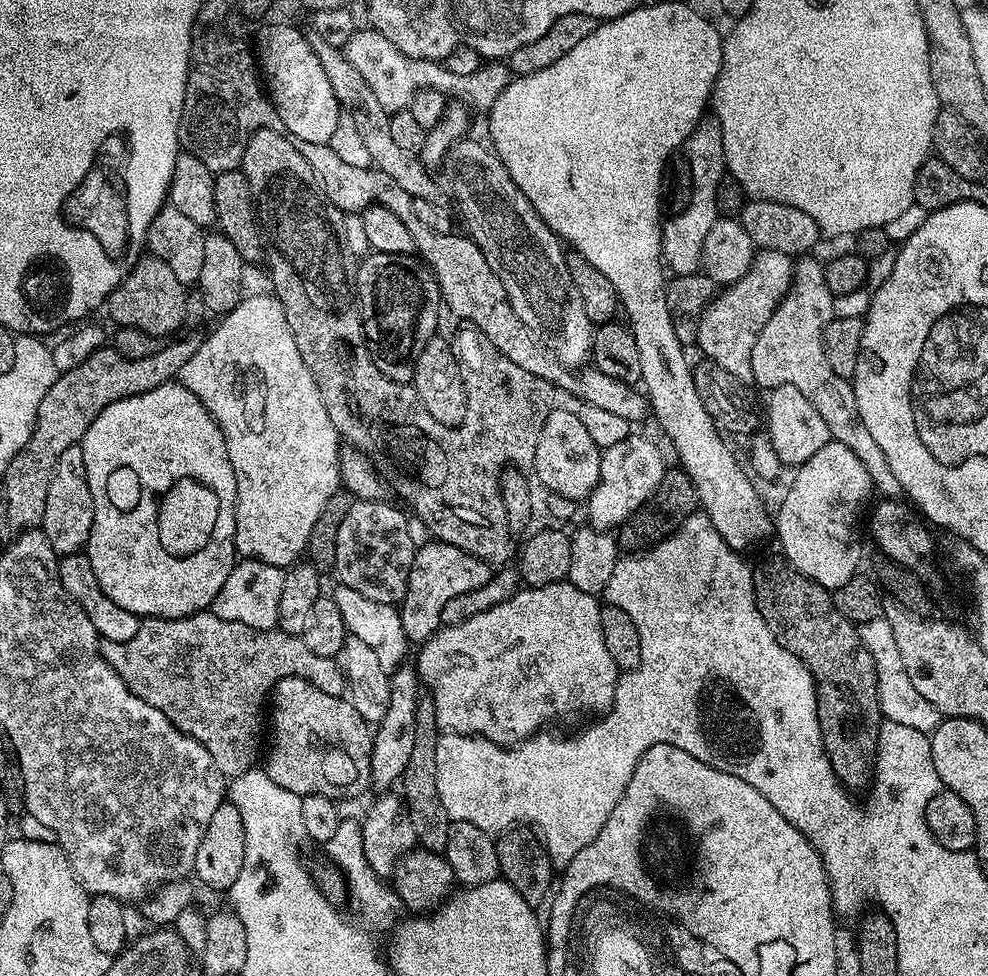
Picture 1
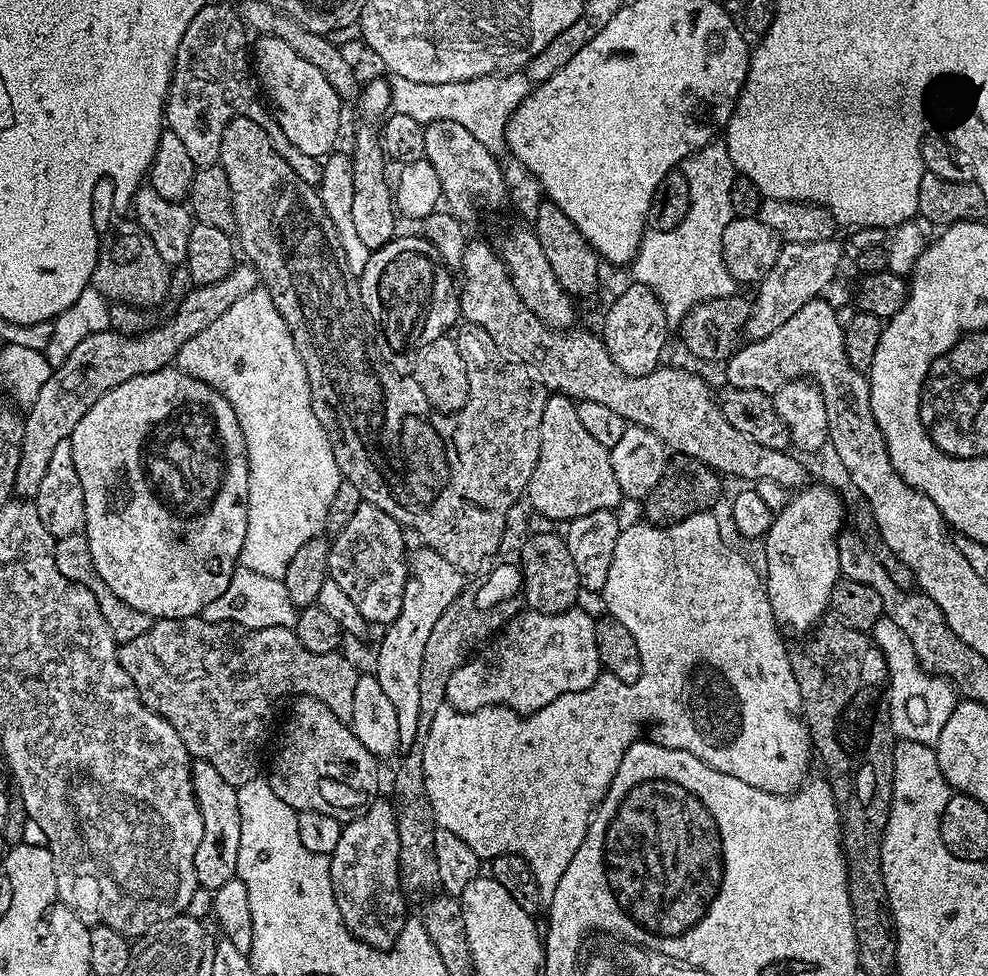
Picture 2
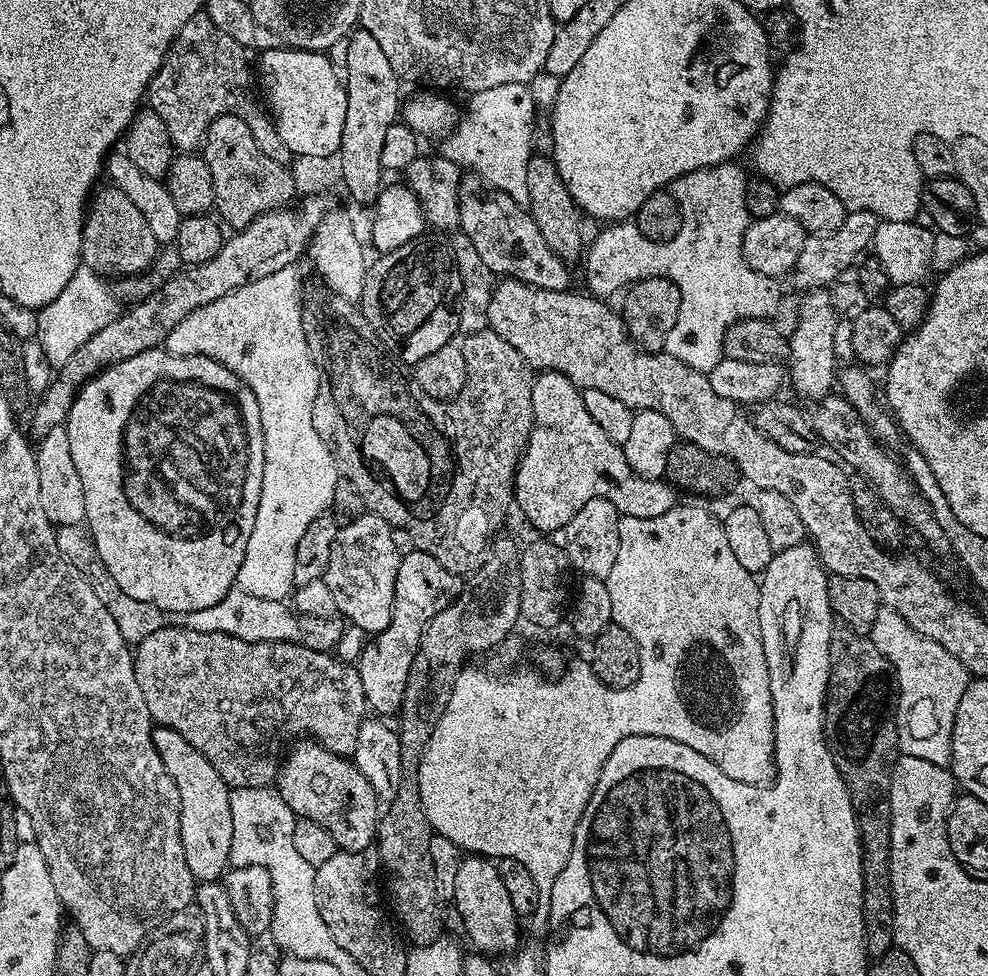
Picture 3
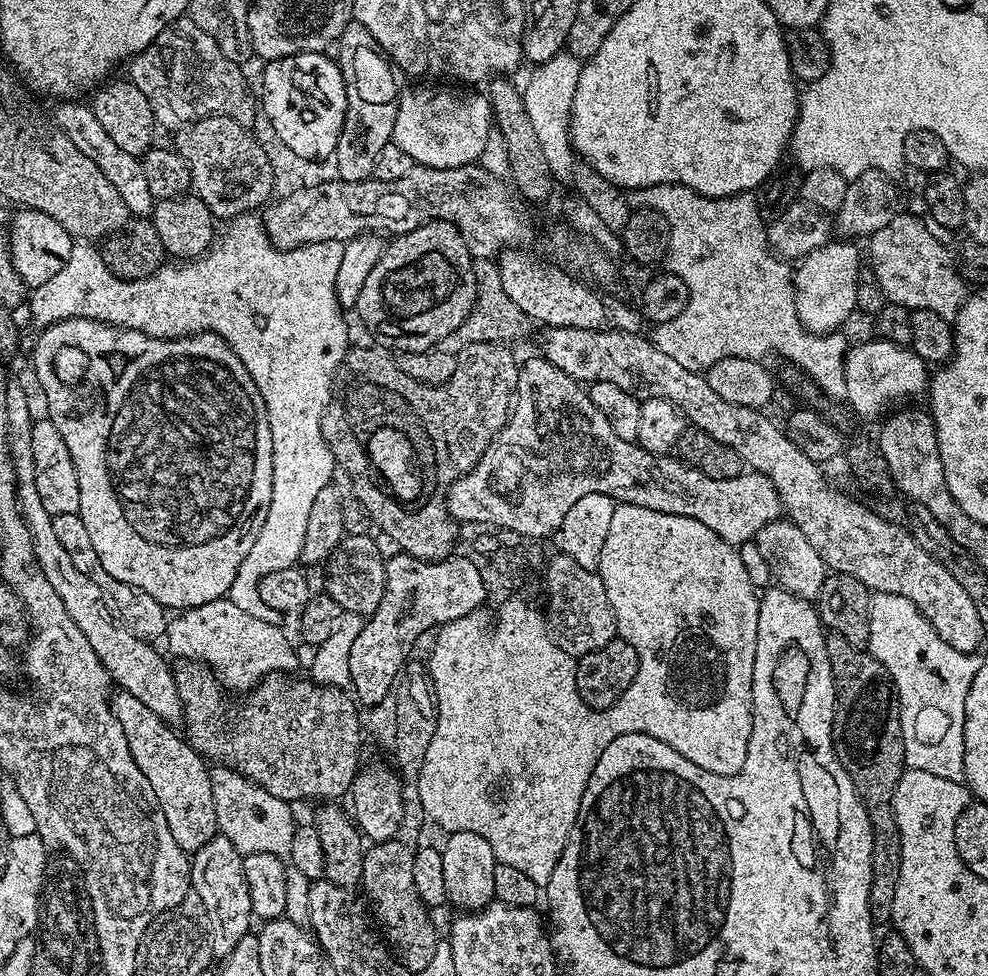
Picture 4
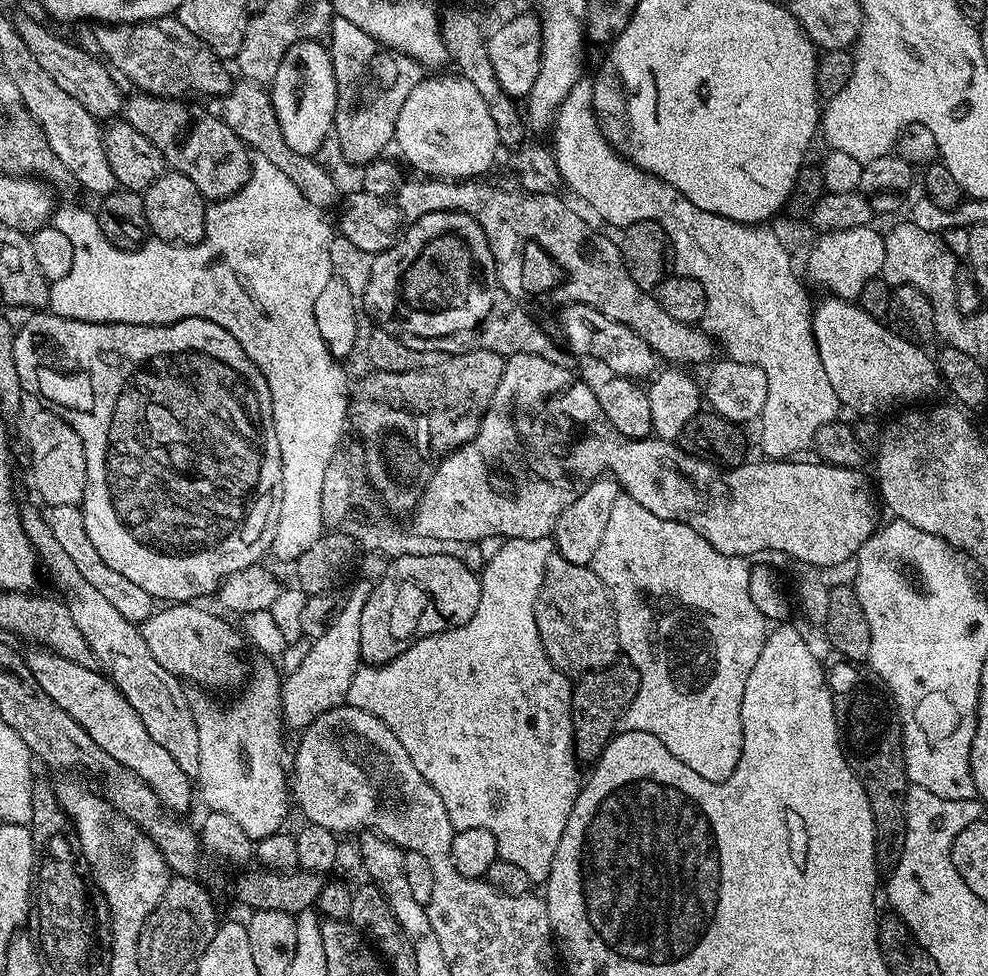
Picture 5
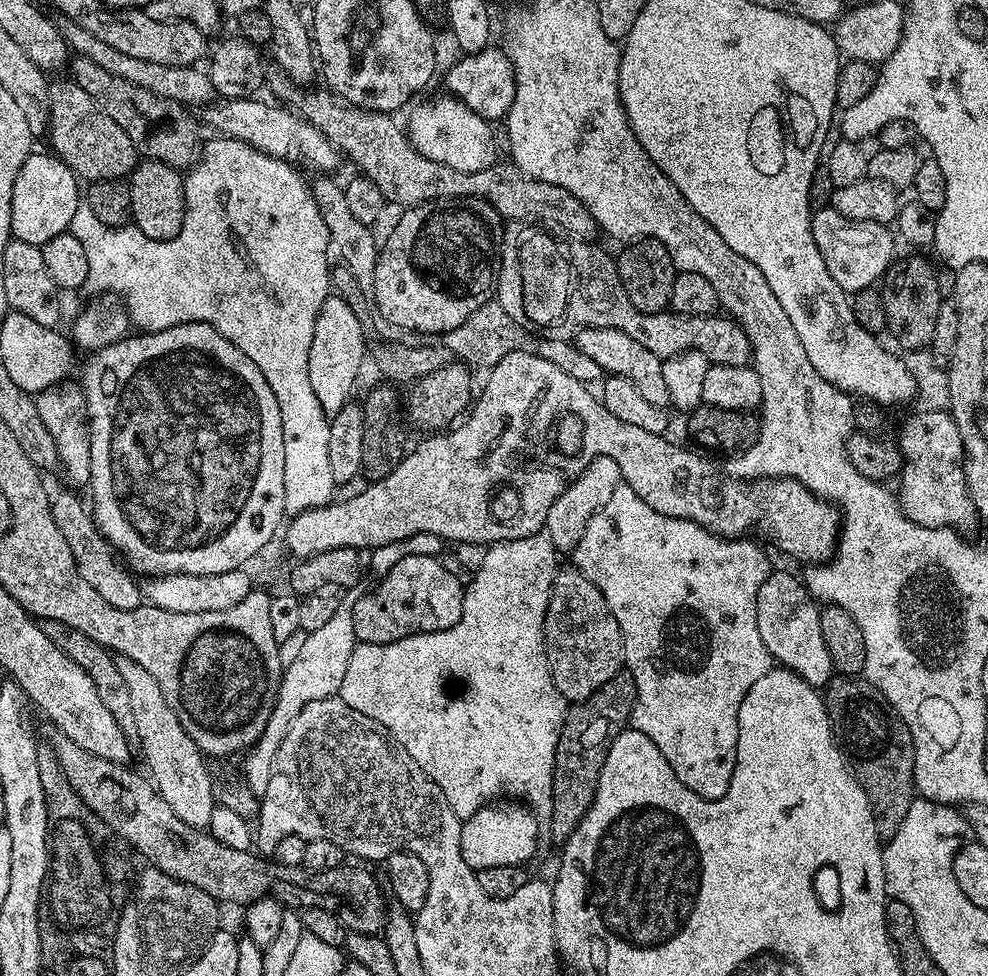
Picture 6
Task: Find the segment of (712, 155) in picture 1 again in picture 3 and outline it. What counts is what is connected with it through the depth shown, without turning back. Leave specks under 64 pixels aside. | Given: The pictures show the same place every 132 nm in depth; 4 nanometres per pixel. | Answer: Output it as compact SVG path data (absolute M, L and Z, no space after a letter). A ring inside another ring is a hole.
M736 162L715 164L690 174L682 174L672 181L670 191L682 214L682 226L674 238L656 244L642 233L630 230L627 223L612 222L601 227L604 229L593 240L591 237L582 260L585 270L592 276L616 276L621 272L631 278L661 276L674 282L682 294L682 306L678 310L678 322L674 322L670 334L666 334L664 351L678 358L678 362L705 374L712 372L724 356L724 333L730 324L750 318L772 318L780 308L780 288L776 285L779 283L773 277L750 267L742 254L742 242L750 223L746 210L746 182L750 176L738 165Z

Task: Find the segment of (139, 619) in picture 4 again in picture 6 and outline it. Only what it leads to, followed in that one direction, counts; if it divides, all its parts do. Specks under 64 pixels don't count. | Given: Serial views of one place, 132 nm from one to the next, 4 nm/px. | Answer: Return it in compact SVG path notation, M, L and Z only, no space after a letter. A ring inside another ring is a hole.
M60 492L57 496L55 493L51 501L54 523L58 526L58 530L62 530L62 538L66 538L66 543L70 546L70 554L74 554L74 566L78 566L78 574L82 574L82 578L86 578L86 582L101 598L106 598L110 606L118 610L134 610L141 607L141 585L139 583L136 585L132 581L128 574L129 569L121 563L112 545L100 533L92 518L89 505L85 501L83 504L72 492Z

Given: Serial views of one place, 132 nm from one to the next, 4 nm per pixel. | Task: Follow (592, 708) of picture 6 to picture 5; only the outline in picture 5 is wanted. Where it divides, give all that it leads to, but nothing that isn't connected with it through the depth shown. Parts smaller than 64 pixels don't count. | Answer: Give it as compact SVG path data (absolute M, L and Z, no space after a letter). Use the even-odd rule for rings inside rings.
M617 662L596 672L583 673L575 681L572 689L572 730L574 751L581 761L599 760L602 750L617 731L624 712L638 694L639 685L640 676L627 662Z

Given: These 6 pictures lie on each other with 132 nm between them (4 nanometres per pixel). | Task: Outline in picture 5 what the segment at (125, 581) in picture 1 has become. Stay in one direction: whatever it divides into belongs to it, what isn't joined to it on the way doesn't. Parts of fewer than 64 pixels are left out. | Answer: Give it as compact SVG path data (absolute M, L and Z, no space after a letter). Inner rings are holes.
M32 314L29 316L32 317L24 325L21 323L16 329L14 366L18 366L18 378L22 382L25 393L29 397L41 396L48 403L45 405L50 406L51 411L59 414L75 430L78 438L82 438L82 446L86 454L86 490L84 491L84 503L82 505L86 534L90 534L90 542L94 542L94 550L98 550L102 562L106 562L106 566L110 566L110 570L118 570L118 574L122 574L122 578L127 578L129 582L135 582L141 590L146 590L146 594L150 594L153 601L171 602L173 604L196 602L201 599L199 596L208 596L211 592L213 595L219 589L220 583L230 574L234 574L234 570L246 570L246 566L261 563L265 559L263 556L269 555L278 530L278 518L282 506L282 454L278 446L278 434L274 430L270 390L266 386L266 378L262 378L258 366L254 366L254 362L250 362L246 350L242 350L242 346L238 346L238 338L234 338L234 334L222 330L222 326L218 326L206 318L186 318L173 324L95 324L94 322L71 320L51 314Z

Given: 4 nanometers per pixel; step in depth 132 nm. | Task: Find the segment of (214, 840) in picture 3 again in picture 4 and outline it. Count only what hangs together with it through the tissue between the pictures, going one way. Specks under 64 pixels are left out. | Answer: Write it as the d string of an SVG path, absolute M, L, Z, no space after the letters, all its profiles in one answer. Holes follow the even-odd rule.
M117 691L110 703L112 713L122 726L122 734L126 734L130 754L134 754L134 762L138 762L138 768L142 770L142 774L146 774L146 782L150 782L158 798L158 806L162 806L162 814L166 814L166 826L170 826L174 842L178 842L180 849L189 854L206 846L206 842L210 842L210 838L218 834L218 829L212 774L205 757L193 750L192 745L175 727L158 718L154 710L138 702L134 694Z

